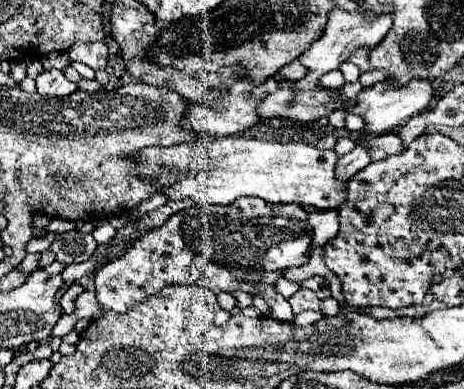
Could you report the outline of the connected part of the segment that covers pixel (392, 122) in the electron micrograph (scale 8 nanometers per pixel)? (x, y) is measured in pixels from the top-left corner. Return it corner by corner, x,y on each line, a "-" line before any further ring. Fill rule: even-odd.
415,79
407,87
399,87
399,89
387,87
385,83
375,83
371,87
361,89
361,93
357,95
355,107
349,111
359,115
365,121
367,135
363,135
363,137
375,137
381,133
389,133
389,131
397,129
401,123
405,123
409,117
427,111
431,101
433,101
433,87
425,79

